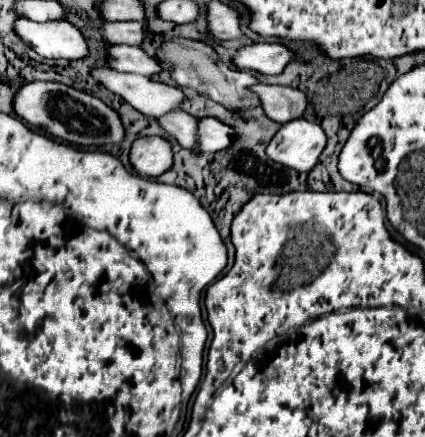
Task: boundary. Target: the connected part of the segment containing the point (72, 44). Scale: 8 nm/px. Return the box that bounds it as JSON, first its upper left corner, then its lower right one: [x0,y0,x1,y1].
[16,17,88,59]

